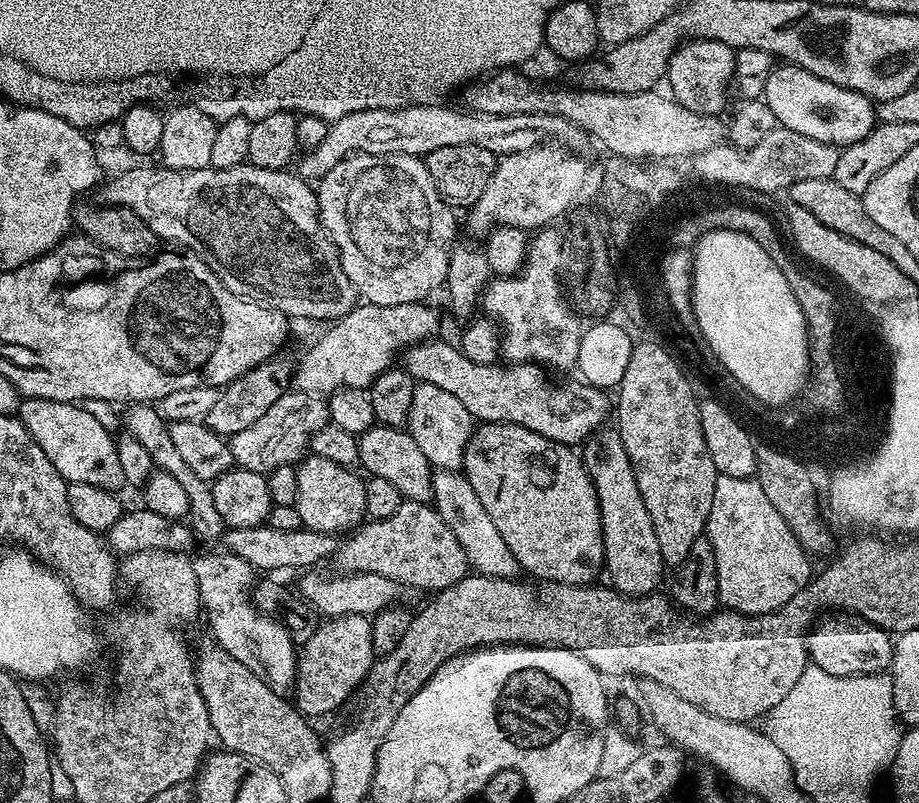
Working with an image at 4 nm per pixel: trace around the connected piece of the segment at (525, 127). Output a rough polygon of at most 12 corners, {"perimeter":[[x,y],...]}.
{"perimeter":[[443,103],[331,121],[298,174],[318,182],[353,154],[426,157],[482,146],[498,158],[570,131],[546,114]]}

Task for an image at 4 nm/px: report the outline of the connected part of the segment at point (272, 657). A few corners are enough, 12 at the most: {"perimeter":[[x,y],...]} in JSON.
{"perimeter":[[227,550],[192,560],[211,639],[273,688],[298,648],[252,603],[254,570]]}

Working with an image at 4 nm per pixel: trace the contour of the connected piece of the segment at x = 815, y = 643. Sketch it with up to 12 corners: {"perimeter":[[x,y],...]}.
{"perimeter":[[821,619],[808,658],[826,674],[879,676],[894,640],[869,620]]}

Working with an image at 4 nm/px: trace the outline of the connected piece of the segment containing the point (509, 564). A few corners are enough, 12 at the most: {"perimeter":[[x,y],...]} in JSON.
{"perimeter":[[433,471],[431,503],[473,573],[510,580],[520,563],[463,471]]}

